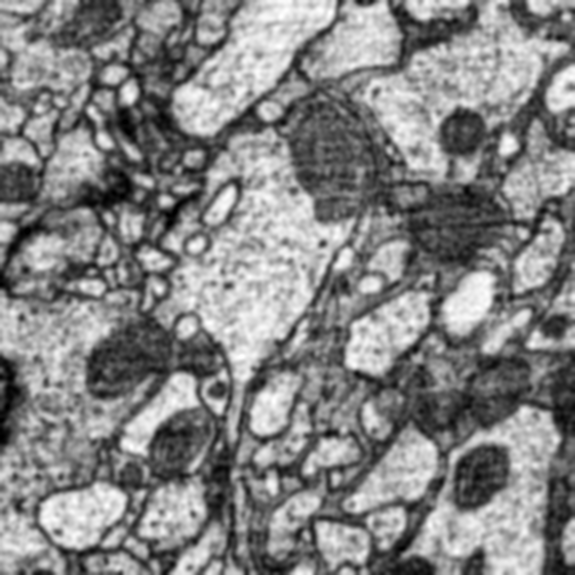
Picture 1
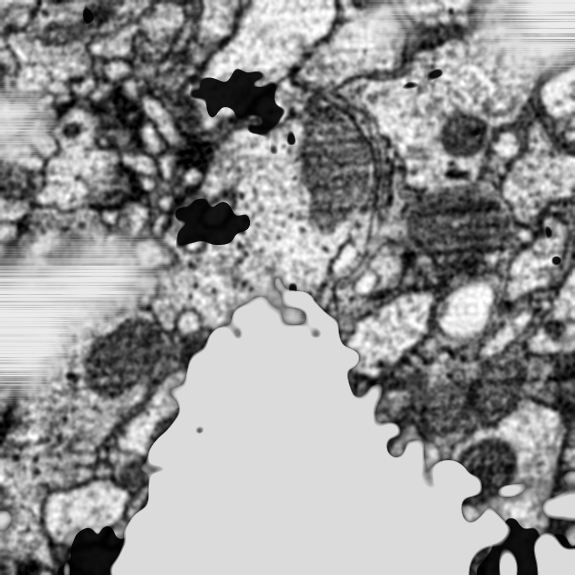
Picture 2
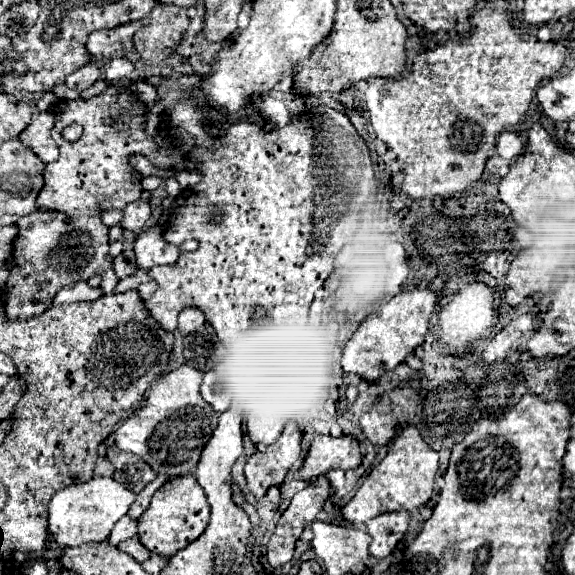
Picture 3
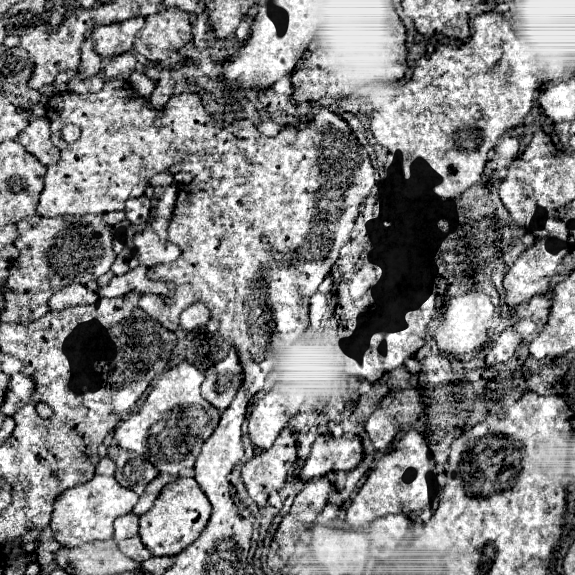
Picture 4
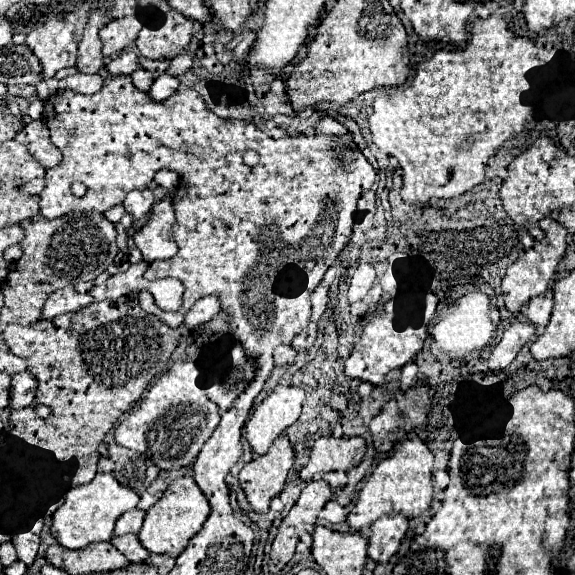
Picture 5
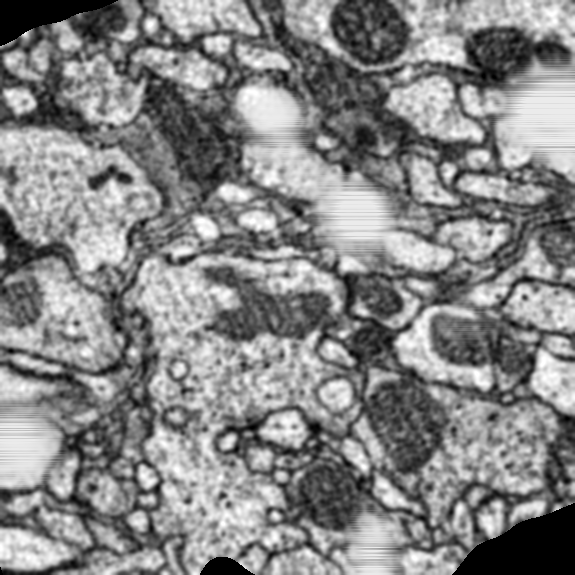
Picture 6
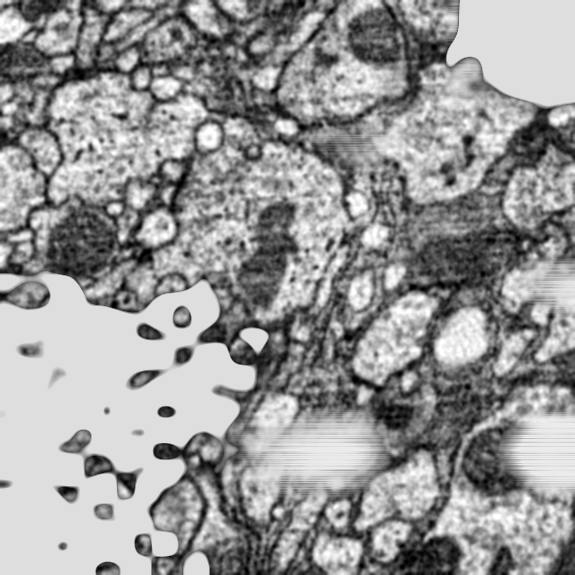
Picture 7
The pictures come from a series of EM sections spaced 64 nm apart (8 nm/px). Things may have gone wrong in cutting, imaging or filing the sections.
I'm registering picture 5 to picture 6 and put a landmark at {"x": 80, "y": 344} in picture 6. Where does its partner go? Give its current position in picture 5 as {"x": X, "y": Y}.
{"x": 313, "y": 74}

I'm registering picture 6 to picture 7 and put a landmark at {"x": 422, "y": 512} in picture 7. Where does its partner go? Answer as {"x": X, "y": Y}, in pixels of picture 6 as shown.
{"x": 445, "y": 79}

